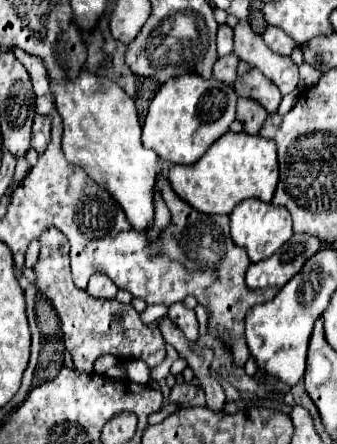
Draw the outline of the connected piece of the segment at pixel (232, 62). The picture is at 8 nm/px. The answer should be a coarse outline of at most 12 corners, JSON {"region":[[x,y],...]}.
{"region":[[237,54],[219,58],[213,76],[225,84],[233,84],[239,66]]}

